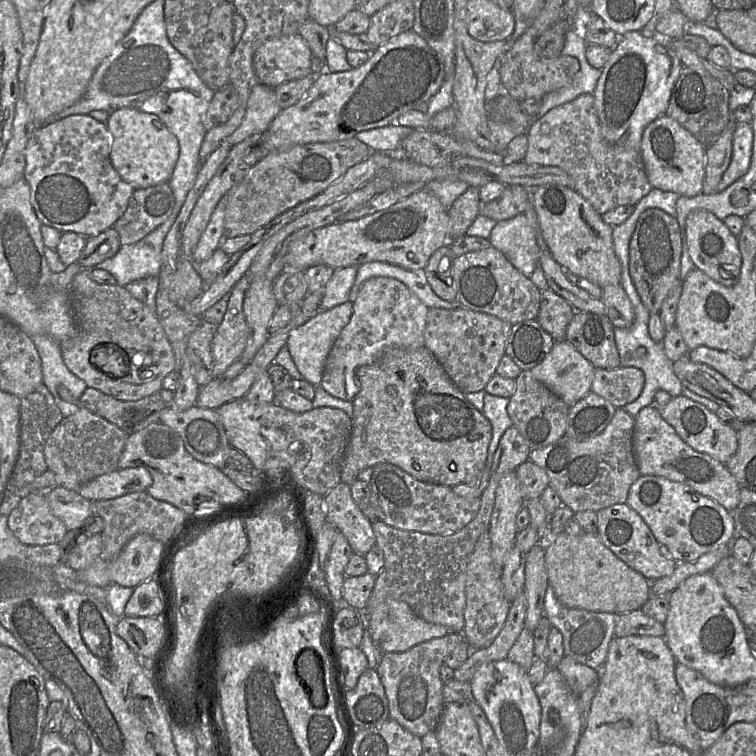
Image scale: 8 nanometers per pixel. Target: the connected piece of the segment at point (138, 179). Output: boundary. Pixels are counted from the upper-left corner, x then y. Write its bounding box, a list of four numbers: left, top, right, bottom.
[109,107,179,189]

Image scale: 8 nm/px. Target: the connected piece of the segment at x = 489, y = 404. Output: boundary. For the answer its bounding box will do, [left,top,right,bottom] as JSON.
[483,394,513,471]

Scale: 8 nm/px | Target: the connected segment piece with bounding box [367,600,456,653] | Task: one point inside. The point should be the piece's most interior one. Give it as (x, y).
(393, 626)

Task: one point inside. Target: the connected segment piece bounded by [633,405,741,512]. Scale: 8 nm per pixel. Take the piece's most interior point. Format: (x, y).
(658, 449)

